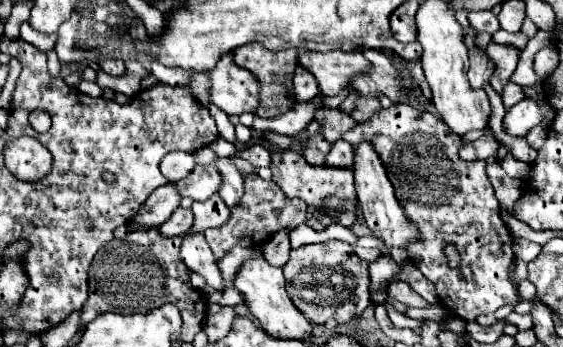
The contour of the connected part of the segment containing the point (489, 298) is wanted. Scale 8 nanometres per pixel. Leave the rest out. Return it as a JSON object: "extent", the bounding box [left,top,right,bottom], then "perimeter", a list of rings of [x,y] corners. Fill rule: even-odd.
{"extent":[343,103,519,321],"perimeter":[[[393,103],[389,109],[381,107],[373,113],[369,123],[357,123],[343,139],[353,147],[363,139],[371,141],[383,159],[397,201],[421,231],[421,241],[409,243],[405,251],[415,267],[433,281],[439,303],[453,317],[475,321],[481,313],[495,313],[499,307],[519,301],[509,277],[513,237],[499,215],[499,201],[489,183],[485,163],[465,163],[457,157],[463,147],[459,135],[425,109],[415,109],[409,103]],[[425,167],[445,167],[445,173],[427,175]],[[447,243],[453,243],[461,255],[457,267],[449,267],[449,261],[443,257]]]}

